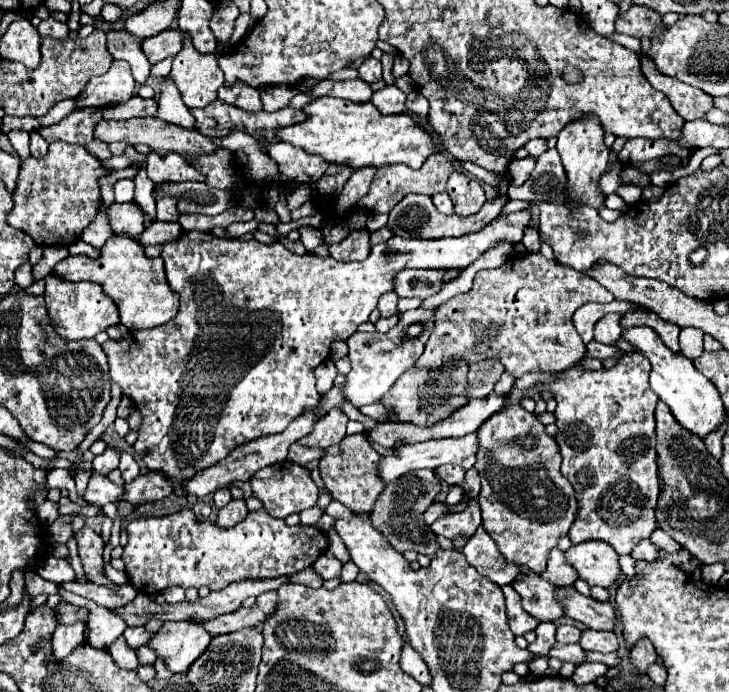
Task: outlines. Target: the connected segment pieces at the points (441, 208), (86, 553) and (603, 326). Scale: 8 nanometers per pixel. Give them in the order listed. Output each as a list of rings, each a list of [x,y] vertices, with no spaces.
[[[437,193],[437,195],[433,195],[431,199],[433,199],[433,205],[437,207],[439,213],[443,213],[443,215],[453,215],[453,203],[451,203],[451,199],[449,199],[447,193]]]
[[[83,527],[81,531],[73,533],[77,547],[79,547],[79,557],[83,561],[83,569],[87,577],[99,585],[115,587],[105,575],[103,575],[103,541],[101,535],[97,535],[91,527]]]
[[[607,313],[605,317],[601,317],[595,325],[595,341],[605,343],[605,345],[613,345],[619,337],[621,337],[621,327],[619,327],[619,313]]]

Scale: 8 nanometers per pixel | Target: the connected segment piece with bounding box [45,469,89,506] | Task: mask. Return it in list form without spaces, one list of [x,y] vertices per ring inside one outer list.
[[[53,469],[49,471],[47,475],[47,481],[45,481],[45,489],[67,489],[69,491],[69,499],[73,503],[77,503],[81,506],[88,506],[89,504],[77,495],[77,489],[75,489],[75,481],[73,477],[69,475],[67,469]]]

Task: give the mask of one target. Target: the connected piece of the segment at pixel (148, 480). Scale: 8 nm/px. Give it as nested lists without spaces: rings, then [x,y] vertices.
[[[147,473],[147,475],[139,475],[131,483],[125,483],[125,497],[121,497],[121,501],[139,507],[143,503],[161,501],[171,493],[173,489],[167,477],[163,477],[161,473]]]

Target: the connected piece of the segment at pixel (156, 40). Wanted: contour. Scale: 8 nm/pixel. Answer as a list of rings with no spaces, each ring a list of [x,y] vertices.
[[[175,29],[163,31],[143,41],[143,53],[153,65],[167,57],[175,57],[181,51],[181,47],[183,47],[183,35],[181,31],[175,31]]]

